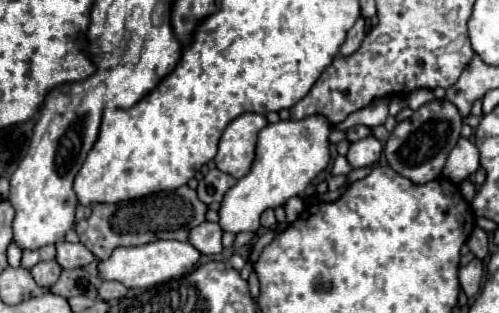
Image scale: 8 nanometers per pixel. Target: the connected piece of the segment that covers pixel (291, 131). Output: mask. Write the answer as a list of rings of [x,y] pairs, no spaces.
[[[322,114],[268,124],[258,136],[256,160],[250,174],[240,178],[222,200],[220,226],[224,232],[256,232],[260,228],[260,214],[266,208],[278,208],[292,196],[302,194],[316,174],[330,162],[330,132],[332,124]]]

